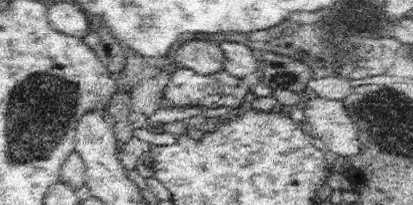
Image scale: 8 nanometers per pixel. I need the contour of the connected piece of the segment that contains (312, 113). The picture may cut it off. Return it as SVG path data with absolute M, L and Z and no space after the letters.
M315 97L305 101L303 110L305 121L311 123L311 134L313 137L320 138L329 147L329 151L343 156L355 155L360 152L357 123L353 122L347 113L343 101Z

